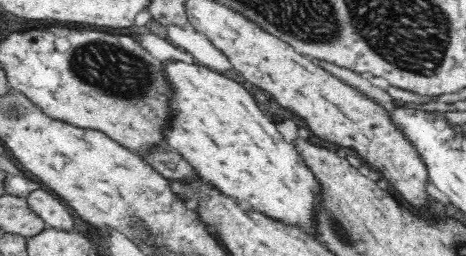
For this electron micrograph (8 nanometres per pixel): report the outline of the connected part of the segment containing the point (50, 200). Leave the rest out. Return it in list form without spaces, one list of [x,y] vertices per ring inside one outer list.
[[[39,189],[27,196],[29,205],[45,220],[47,227],[53,227],[64,231],[73,231],[73,218],[67,210],[67,206],[61,204],[59,198],[53,194]]]

